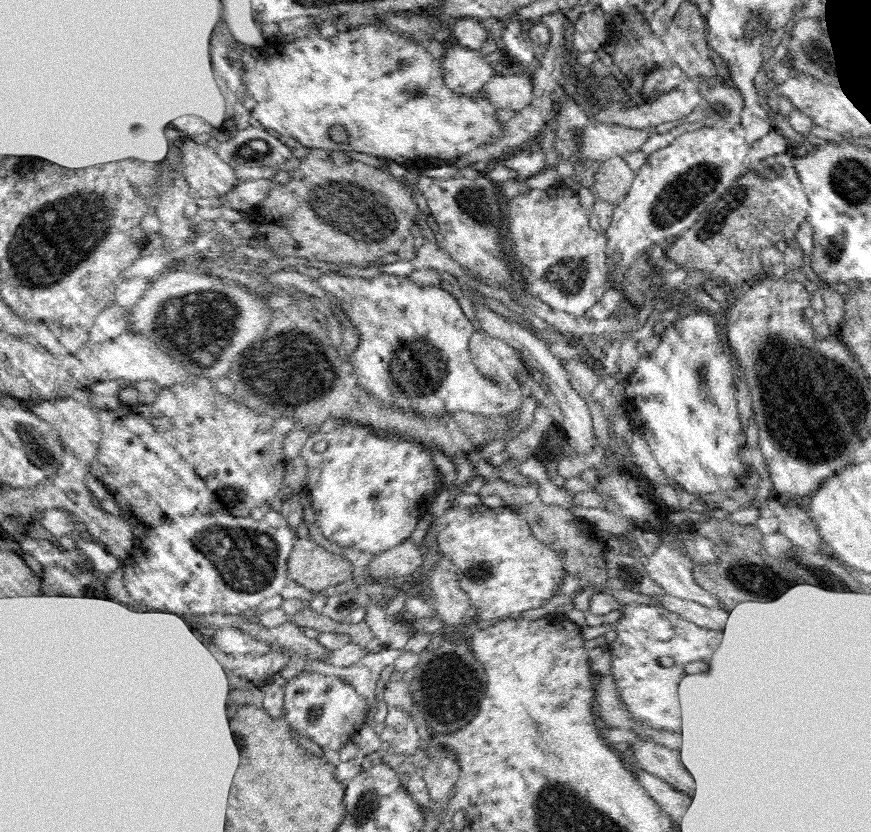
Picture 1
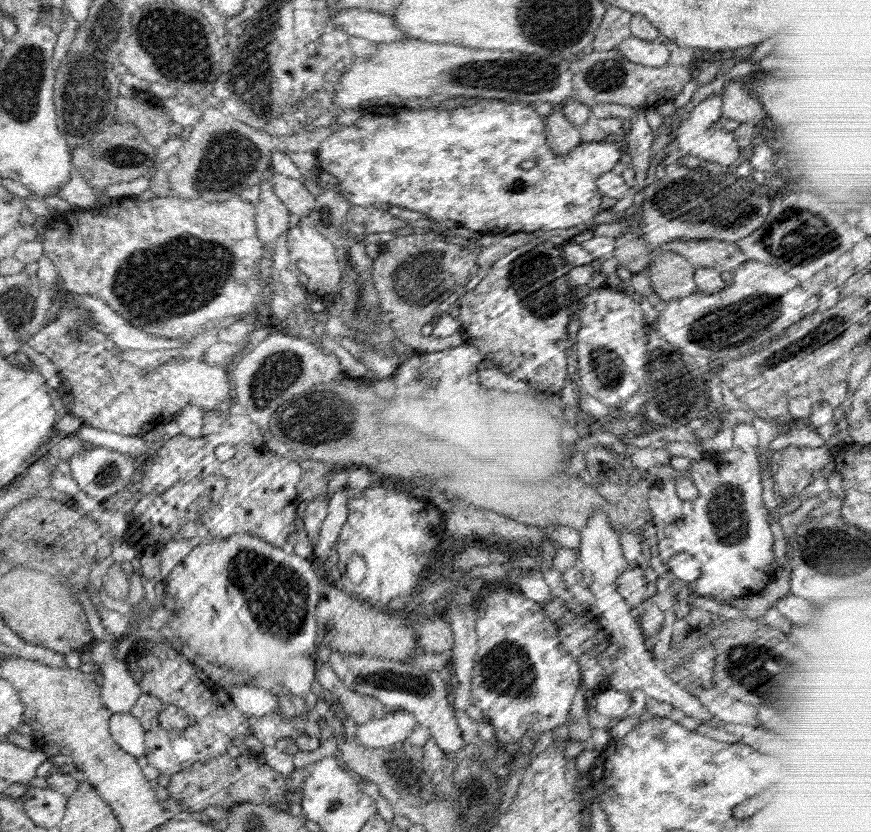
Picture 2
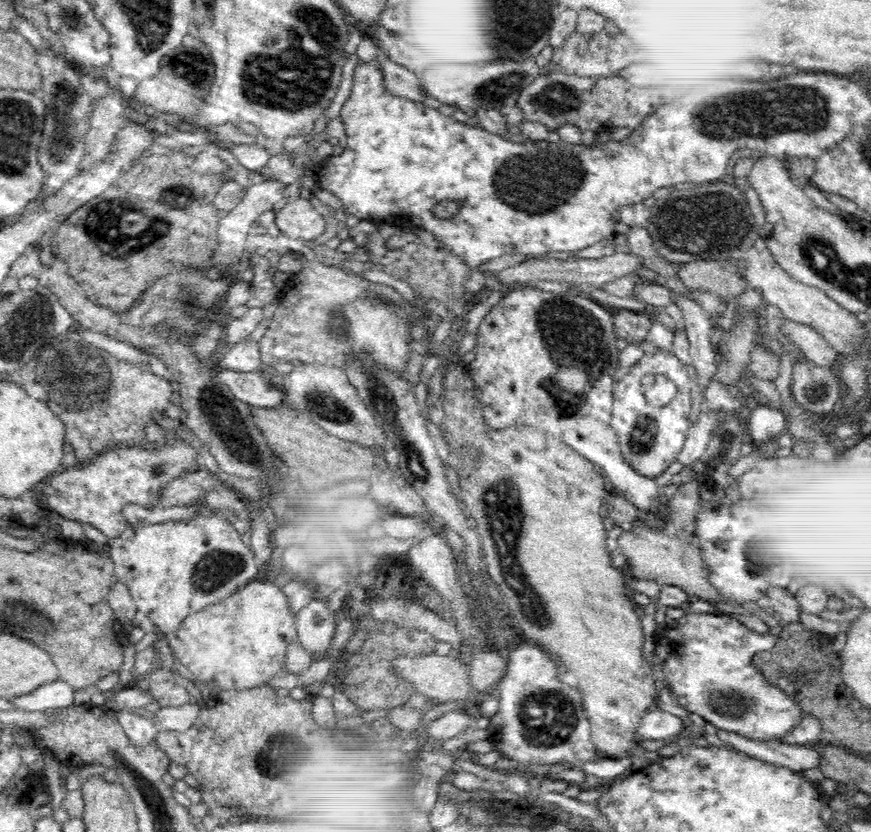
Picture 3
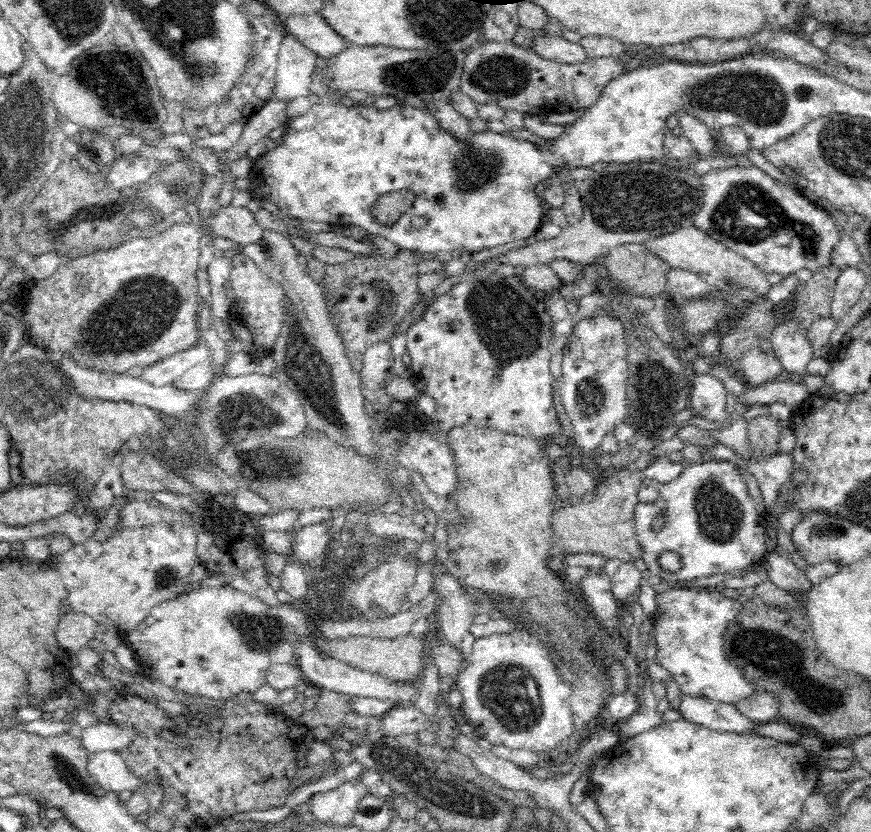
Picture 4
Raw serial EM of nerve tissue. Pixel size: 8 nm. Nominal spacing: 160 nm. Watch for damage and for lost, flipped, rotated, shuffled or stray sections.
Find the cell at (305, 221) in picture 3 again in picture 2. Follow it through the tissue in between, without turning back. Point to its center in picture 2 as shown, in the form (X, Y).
(296, 197)

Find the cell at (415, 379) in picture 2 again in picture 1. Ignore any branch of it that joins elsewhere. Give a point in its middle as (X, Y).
(416, 345)

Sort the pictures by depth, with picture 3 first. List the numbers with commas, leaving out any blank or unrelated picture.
3, 4, 2, 1

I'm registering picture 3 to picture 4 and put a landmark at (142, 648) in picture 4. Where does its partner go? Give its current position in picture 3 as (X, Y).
(183, 635)

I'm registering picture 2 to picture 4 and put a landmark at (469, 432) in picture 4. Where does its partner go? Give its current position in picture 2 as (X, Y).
(498, 391)

